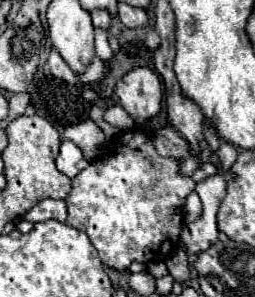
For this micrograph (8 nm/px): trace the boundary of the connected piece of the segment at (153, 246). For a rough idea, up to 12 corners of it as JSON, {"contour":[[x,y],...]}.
{"contour":[[143,128],[73,178],[105,266],[165,260],[195,188]]}

